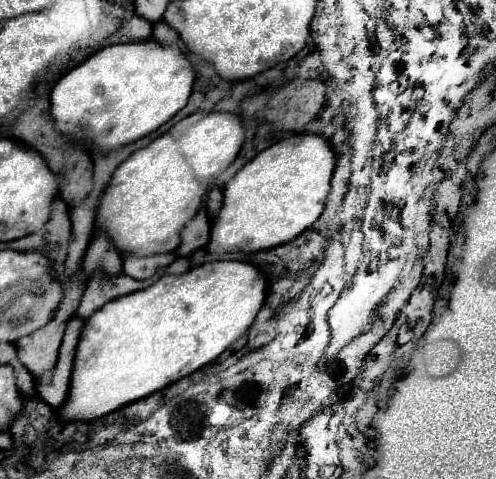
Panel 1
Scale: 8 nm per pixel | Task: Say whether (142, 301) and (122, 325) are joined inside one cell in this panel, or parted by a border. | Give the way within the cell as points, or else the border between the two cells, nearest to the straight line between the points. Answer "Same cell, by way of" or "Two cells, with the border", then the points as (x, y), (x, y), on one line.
Same cell, by way of (129, 312)

